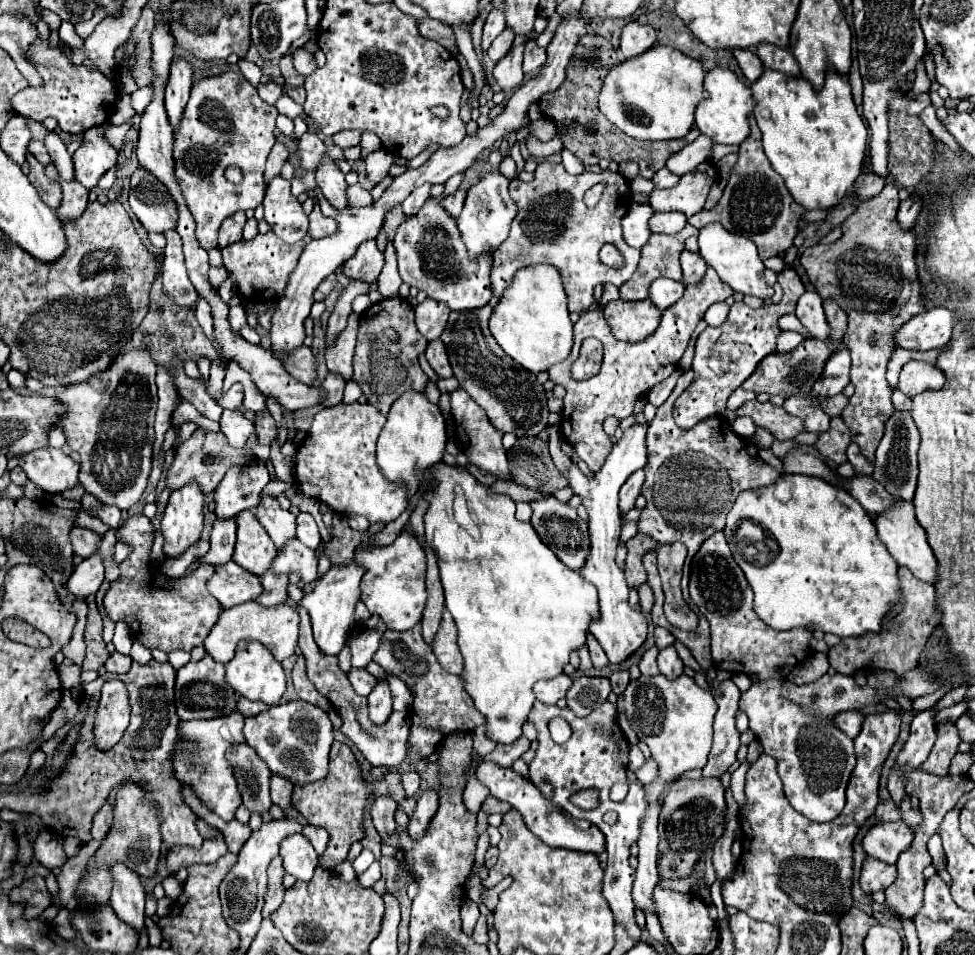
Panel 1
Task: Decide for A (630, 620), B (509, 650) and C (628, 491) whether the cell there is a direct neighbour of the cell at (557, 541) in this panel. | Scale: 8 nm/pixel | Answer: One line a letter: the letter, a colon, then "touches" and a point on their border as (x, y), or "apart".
A: touches (588, 545)
B: touches (551, 549)
C: apart

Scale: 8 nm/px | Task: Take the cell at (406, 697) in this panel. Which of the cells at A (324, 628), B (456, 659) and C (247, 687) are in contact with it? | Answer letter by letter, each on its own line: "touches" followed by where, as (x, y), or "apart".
A: apart
B: apart
C: apart

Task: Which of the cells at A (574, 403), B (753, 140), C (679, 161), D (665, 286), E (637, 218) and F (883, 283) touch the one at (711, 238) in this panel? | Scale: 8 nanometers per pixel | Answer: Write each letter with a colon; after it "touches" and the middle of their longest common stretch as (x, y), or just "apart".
A: touches (721, 279)
B: touches (737, 233)
C: apart
D: apart
E: apart
F: apart

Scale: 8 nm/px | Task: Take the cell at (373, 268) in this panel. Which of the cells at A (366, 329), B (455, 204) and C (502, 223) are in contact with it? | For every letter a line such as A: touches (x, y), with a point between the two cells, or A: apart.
A: apart
B: apart
C: apart

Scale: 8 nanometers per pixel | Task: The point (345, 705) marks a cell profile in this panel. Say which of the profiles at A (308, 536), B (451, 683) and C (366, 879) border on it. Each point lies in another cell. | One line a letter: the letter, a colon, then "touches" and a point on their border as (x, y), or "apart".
A: apart
B: touches (409, 735)
C: apart

